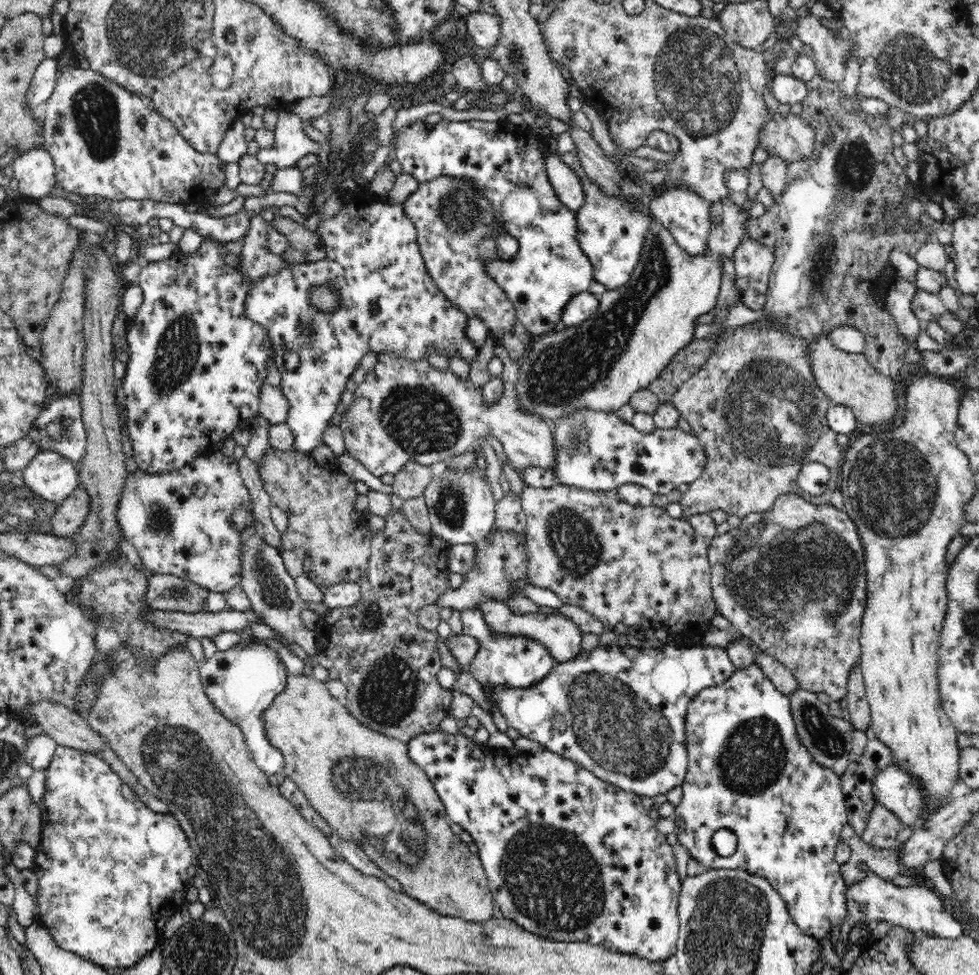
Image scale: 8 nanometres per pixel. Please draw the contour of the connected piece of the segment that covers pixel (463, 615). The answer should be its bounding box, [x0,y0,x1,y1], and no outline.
[460,608,558,732]

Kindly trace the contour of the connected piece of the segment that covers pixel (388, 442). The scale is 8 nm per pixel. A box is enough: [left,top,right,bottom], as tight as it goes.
[339,344,559,478]

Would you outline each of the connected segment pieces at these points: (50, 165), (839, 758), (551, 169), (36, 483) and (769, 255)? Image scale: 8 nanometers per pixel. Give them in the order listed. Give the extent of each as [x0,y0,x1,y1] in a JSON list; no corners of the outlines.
[[11,148,59,199],[789,689,855,776],[547,154,586,211],[19,451,79,504],[734,238,773,310]]

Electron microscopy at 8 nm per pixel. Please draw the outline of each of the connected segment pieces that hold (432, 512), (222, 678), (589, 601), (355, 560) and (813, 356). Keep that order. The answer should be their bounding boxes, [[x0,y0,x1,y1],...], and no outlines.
[[424,468,496,546],[200,636,287,775],[519,485,718,636],[256,446,373,586],[807,333,898,427]]

